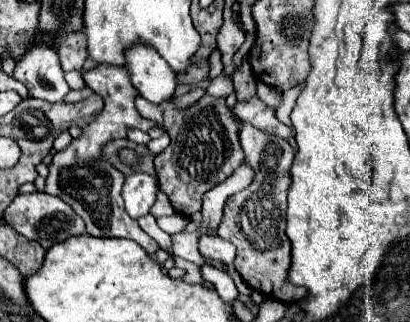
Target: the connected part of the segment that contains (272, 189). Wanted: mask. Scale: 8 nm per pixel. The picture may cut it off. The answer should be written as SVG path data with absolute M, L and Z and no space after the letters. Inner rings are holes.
M240 124L240 144L246 156L244 164L250 164L254 170L254 180L248 188L228 198L218 236L230 240L236 246L234 266L250 288L262 292L270 300L294 304L306 294L304 288L292 288L292 284L286 282L286 272L290 268L290 240L284 232L286 190L292 182L290 166L294 162L294 148L278 136L258 132L250 124Z

